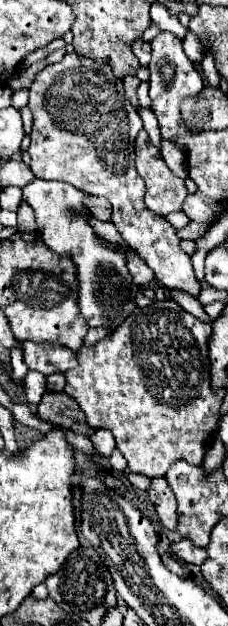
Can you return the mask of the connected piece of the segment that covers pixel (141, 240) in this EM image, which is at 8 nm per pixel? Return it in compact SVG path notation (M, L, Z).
M69 53L63 57L61 63L47 65L43 71L39 71L29 93L31 93L29 109L35 115L33 129L31 129L31 145L29 145L31 171L39 179L67 181L75 185L79 191L97 193L109 199L113 207L113 215L111 215L113 225L117 227L125 243L133 251L137 251L145 259L145 263L155 271L159 283L167 289L181 289L197 297L201 285L195 279L191 257L179 247L179 237L175 235L175 229L163 217L149 213L149 209L143 203L145 181L135 171L135 153L133 153L133 141L137 133L143 129L143 121L137 109L125 97L123 81L113 75L113 69L109 65L99 65L89 57Z

